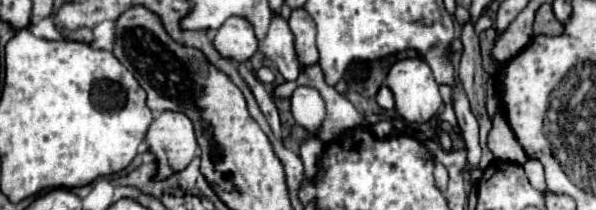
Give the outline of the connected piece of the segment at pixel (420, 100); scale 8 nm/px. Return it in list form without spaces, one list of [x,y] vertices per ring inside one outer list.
[[[415,56],[415,58],[403,58],[403,60],[397,60],[387,78],[385,78],[385,84],[391,88],[391,92],[395,94],[395,112],[405,120],[405,122],[427,122],[431,120],[439,106],[443,104],[443,98],[439,94],[439,86],[433,78],[433,72],[429,68],[429,64],[421,58],[421,56]]]

